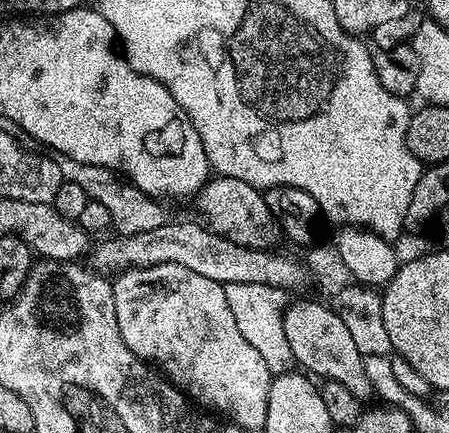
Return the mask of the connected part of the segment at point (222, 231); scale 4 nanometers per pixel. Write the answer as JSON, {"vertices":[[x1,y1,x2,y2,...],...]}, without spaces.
{"vertices":[[213,175,200,189,194,203,204,211,202,220,208,228,238,246,272,250,277,247,275,244,282,240,280,226,270,214,270,206,266,206,263,191,250,186,250,182]]}

